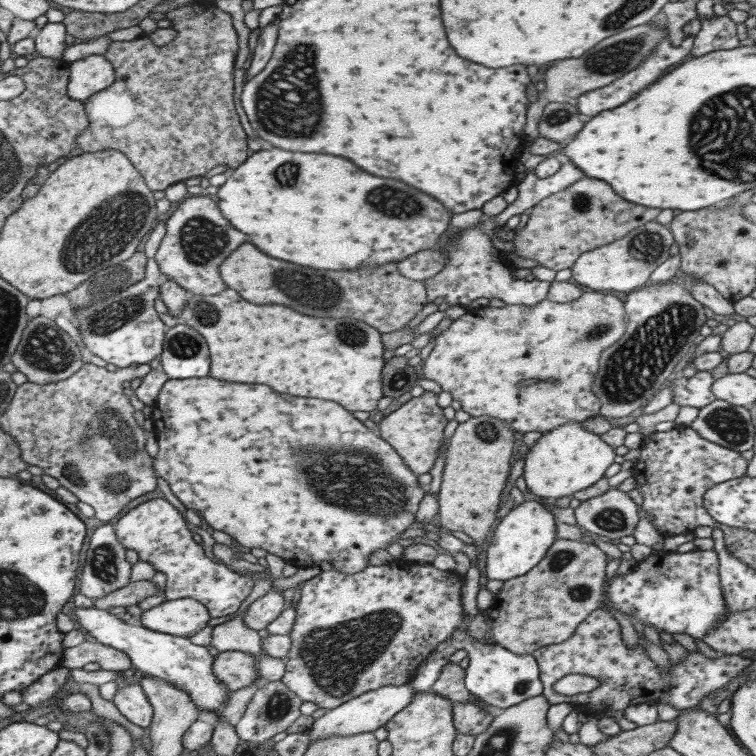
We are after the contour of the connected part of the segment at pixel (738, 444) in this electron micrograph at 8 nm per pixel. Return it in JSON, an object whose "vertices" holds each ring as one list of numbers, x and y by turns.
{"vertices":[[715,399,699,408,690,427,701,438,737,452,753,448,754,425,748,407,733,406]]}

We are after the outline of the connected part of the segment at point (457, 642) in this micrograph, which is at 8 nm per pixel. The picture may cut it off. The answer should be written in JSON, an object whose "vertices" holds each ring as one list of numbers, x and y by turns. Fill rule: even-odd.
{"vertices":[[465,629,455,630,449,640,441,642,435,647,435,650,430,652,430,655,418,666,409,680,412,690,417,693,427,692,440,674,442,666,449,662,449,656,459,649,466,650,468,655,465,687,479,701,504,709,519,704,526,698,542,694,538,664,531,654,513,654,510,650,505,650,494,642,480,643,473,640]]}

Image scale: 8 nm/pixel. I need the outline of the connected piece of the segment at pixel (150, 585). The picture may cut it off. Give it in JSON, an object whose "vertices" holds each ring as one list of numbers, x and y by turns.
{"vertices":[[151,580,129,581,125,586,104,594,102,598,93,598,93,606,99,609,135,606,143,598,157,594,159,594,157,586]]}

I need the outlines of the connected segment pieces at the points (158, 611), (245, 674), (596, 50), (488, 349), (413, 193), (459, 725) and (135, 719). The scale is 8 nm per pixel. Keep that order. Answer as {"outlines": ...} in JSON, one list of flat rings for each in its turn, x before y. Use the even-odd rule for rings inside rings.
{"outlines":[[[191,598,165,600,142,612,139,622,143,628,172,636,190,637,207,626,209,614,206,608]],[[226,650,212,660,213,674,231,691,249,686,256,679,254,656,248,652]],[[646,23,605,38,601,43,597,43,578,58,559,60,551,64,543,74,544,89,538,93,537,100,529,103,527,110,525,110,526,115,523,123,525,139,533,142,533,140,539,138,537,123,545,105,551,102,562,103,573,100,580,94,607,86,623,74,633,71,635,67,641,65,641,61,663,39,663,35,665,35,663,30,655,30,655,28,651,28,651,24]],[[600,291,581,293,571,302,551,302,546,298,533,306,483,307,466,312,435,335,433,348,422,366,423,379,436,382,470,417,492,416,519,432,547,432,566,422,581,422,599,415,599,401,591,392,600,352,621,338,626,316,623,296]],[[279,148,259,149,248,156,218,187,216,205,233,228,247,234,249,242,271,258,331,271,398,263,419,250,434,248,451,220,452,214,438,200,403,182,375,178,345,158,293,154]],[[453,703,452,705,452,722,459,734,470,734,475,737,483,732,493,719,494,717,484,708,474,703]],[[139,683,119,687,112,702,131,724,147,730,151,722,152,708]]]}

